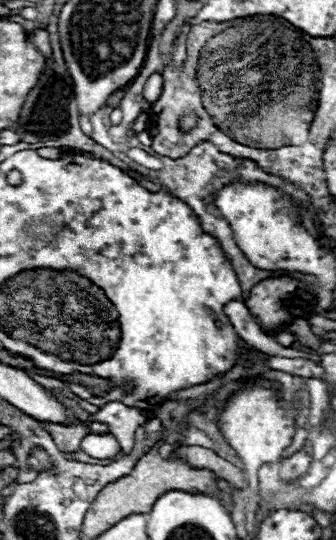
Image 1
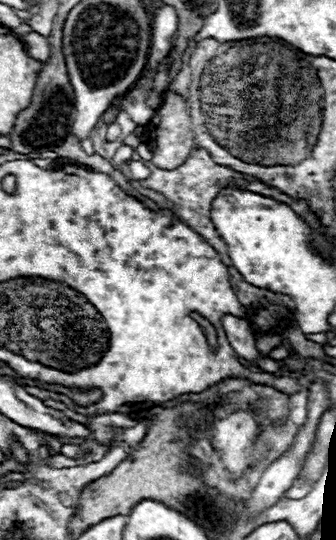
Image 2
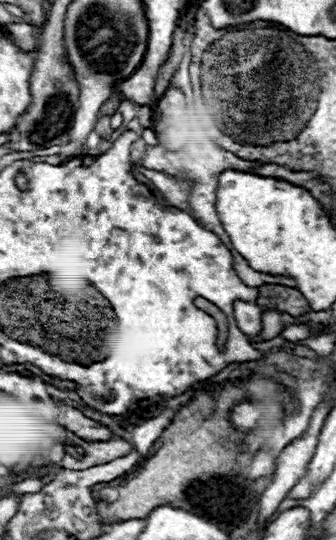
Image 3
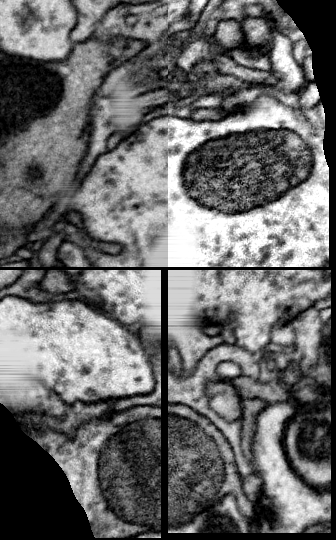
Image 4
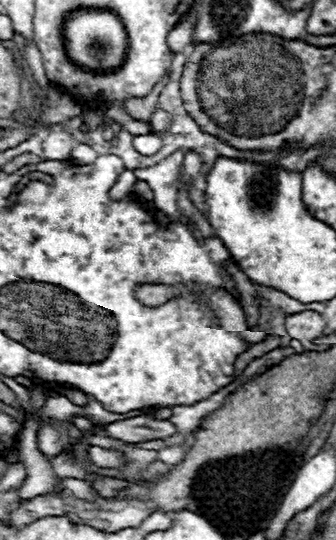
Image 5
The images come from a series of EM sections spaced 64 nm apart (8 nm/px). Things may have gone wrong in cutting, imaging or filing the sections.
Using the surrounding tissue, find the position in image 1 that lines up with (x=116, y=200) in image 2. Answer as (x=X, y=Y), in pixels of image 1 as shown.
(x=121, y=187)

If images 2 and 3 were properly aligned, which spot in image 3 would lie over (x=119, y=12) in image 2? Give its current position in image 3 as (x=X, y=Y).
(x=119, y=2)

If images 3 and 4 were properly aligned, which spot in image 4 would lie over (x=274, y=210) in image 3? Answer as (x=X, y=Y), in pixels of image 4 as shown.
(x=89, y=367)

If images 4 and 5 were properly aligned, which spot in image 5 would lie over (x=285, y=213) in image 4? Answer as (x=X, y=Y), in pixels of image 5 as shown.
(x=25, y=258)

